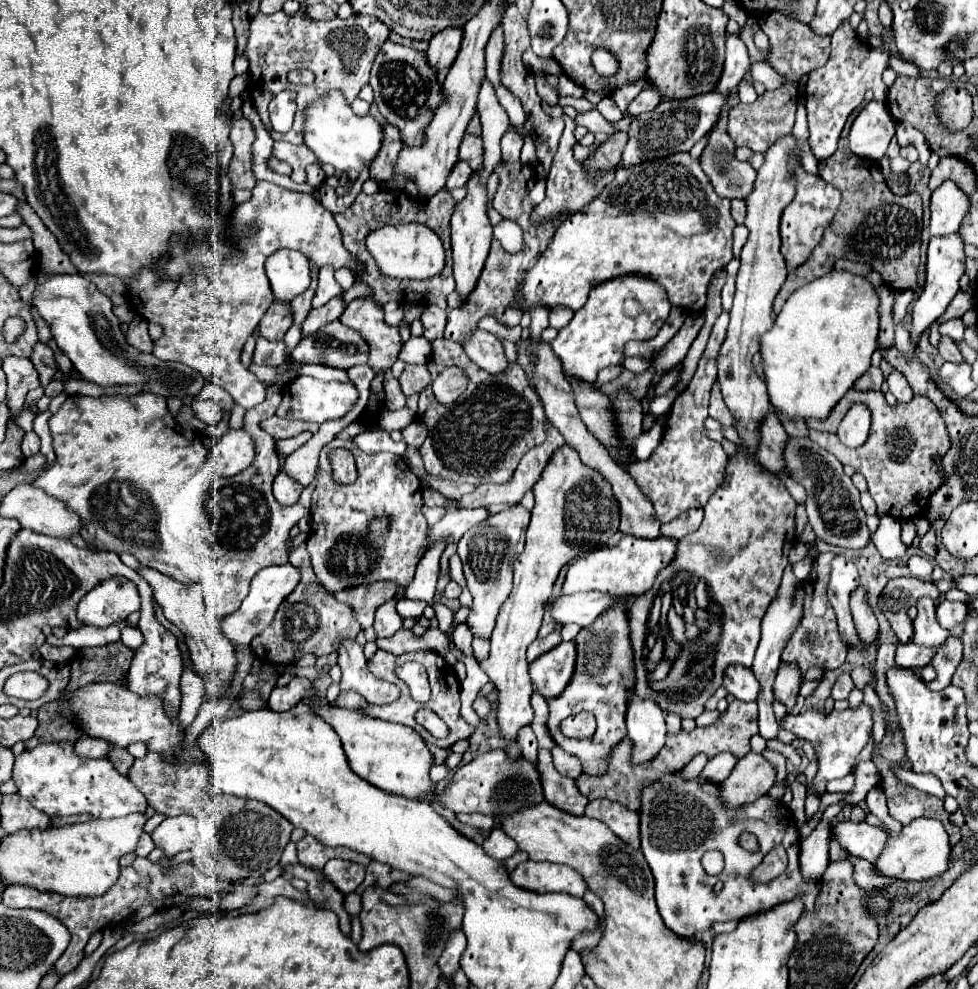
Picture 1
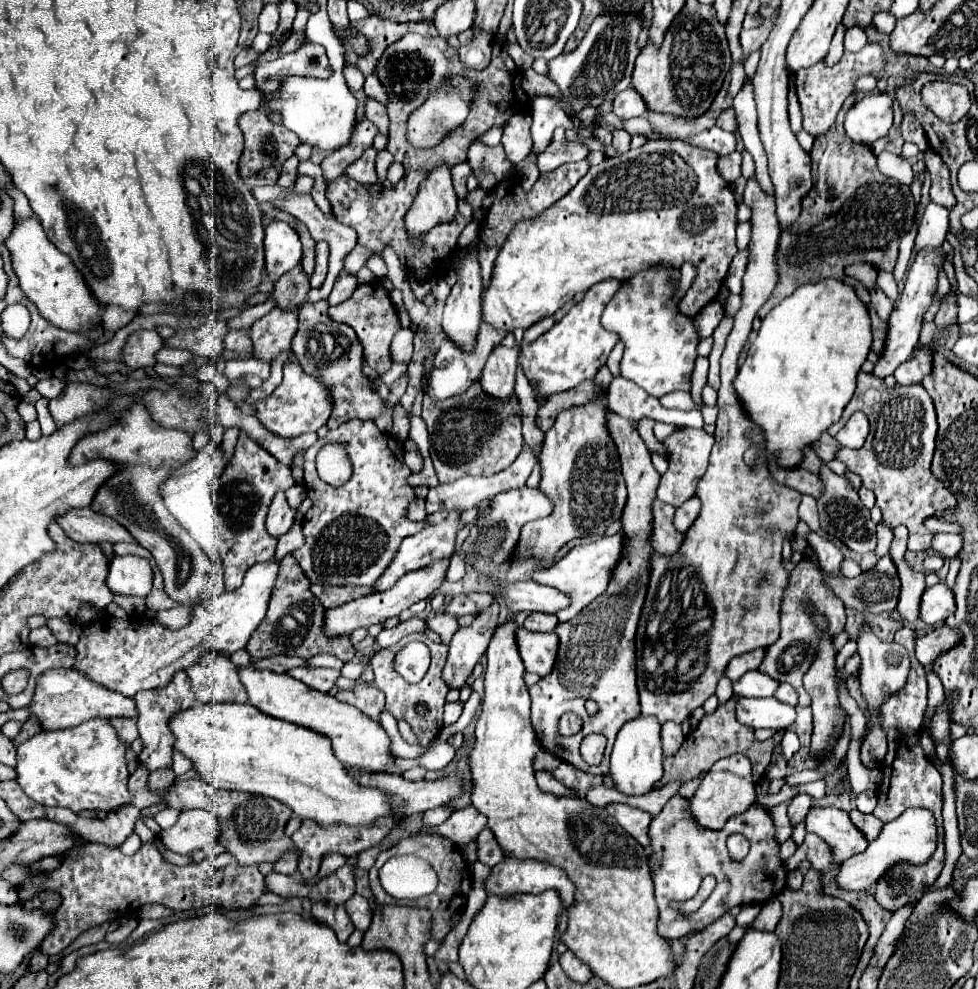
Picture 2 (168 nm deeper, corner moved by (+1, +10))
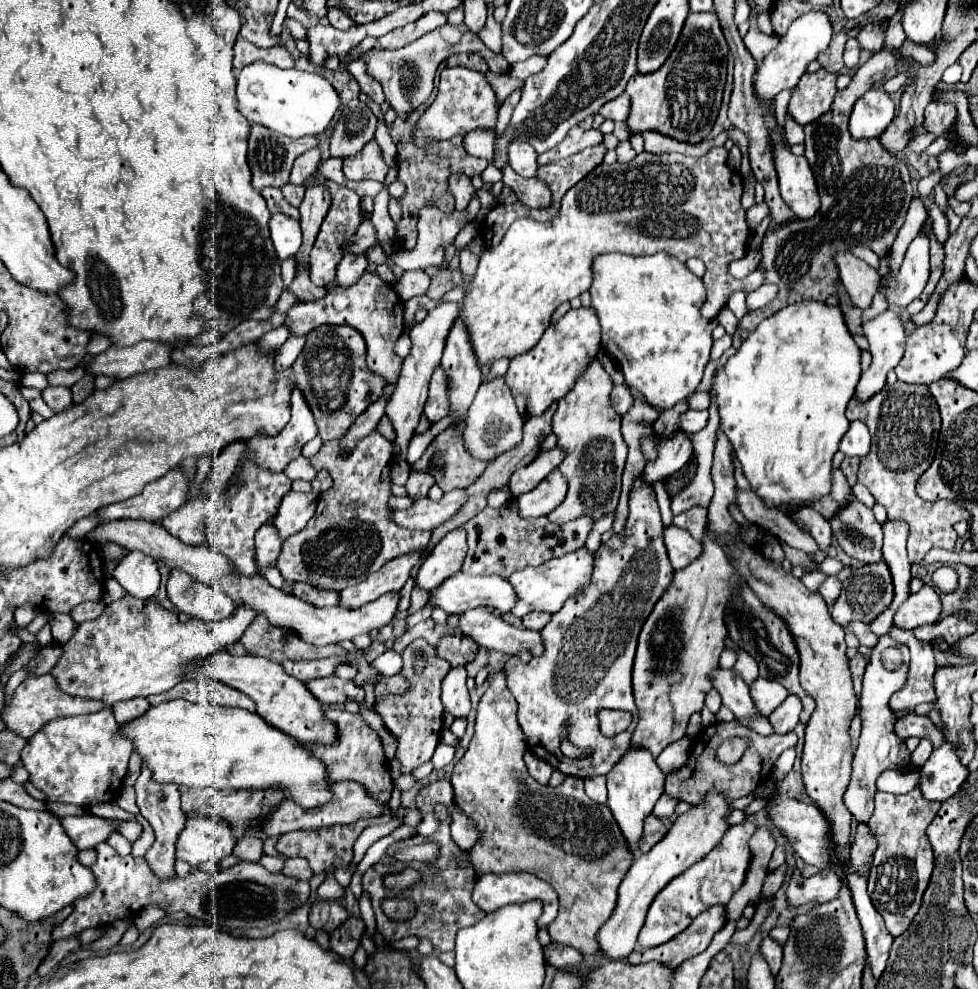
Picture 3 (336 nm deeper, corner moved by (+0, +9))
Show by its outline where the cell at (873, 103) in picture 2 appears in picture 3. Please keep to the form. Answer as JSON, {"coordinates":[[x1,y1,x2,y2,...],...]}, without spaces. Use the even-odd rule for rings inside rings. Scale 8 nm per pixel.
{"coordinates":[[870,88,856,104,850,116,850,134,856,140,880,136,894,118,894,102,880,88]]}

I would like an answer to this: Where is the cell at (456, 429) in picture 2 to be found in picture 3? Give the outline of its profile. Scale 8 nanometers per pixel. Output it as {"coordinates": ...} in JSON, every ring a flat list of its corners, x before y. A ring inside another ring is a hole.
{"coordinates":[[460,422,458,426,448,426,444,432,440,432,432,440,432,444,426,448,422,458,418,462,414,462,416,470,424,470,424,472,432,474,436,478,436,484,444,492,450,492,450,490,456,490,456,488,468,488,470,484,474,484,480,478,480,474,490,464,490,462,478,460,470,454,470,450,464,446,464,430,466,430,466,422]]}

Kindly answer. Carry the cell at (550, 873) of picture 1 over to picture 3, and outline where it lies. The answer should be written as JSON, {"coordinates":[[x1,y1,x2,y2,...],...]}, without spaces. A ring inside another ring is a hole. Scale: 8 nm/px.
{"coordinates":[[514,872,514,874,482,874,478,876,478,882,472,892,472,900,476,906,480,906,484,912,496,912,502,906,508,904,524,904,528,900,542,900,544,902,544,914,540,916,540,928,546,928,556,916,558,916,558,894,552,888,550,882,538,878,530,872]]}

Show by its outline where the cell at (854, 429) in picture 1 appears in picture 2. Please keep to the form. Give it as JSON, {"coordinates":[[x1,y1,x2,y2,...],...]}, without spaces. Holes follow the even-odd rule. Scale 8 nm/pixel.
{"coordinates":[[853,413,845,427,835,435,835,439,849,449,861,449,869,435,869,421,863,413]]}

